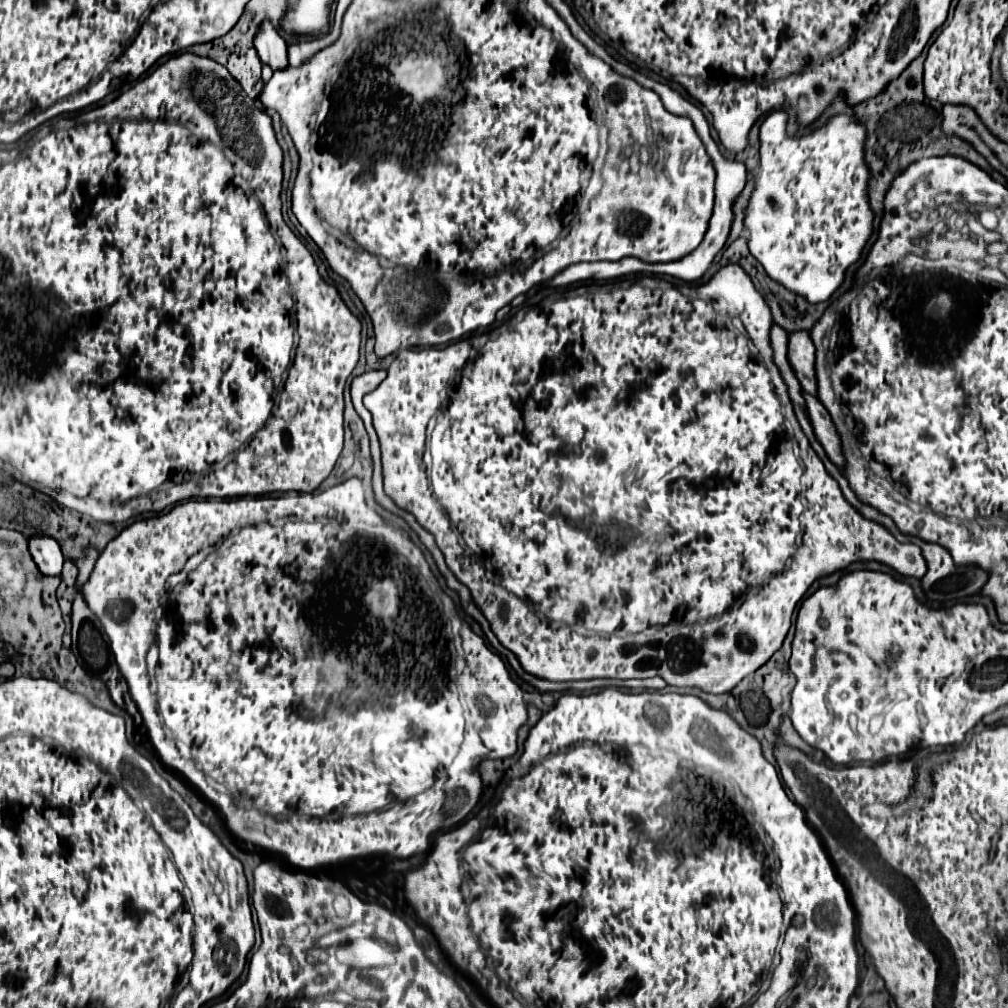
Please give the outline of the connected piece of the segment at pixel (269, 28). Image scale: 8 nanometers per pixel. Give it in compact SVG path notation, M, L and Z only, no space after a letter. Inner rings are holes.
M263 21L257 35L255 35L255 49L259 59L271 69L285 69L287 65L287 43L279 35L277 27L271 21Z

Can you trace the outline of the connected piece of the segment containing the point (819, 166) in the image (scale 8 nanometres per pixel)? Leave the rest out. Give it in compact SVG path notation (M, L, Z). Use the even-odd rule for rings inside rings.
M775 111L771 113L763 123L761 123L759 129L759 173L757 173L757 179L755 179L755 189L749 197L749 205L745 209L745 229L747 229L747 235L749 235L749 251L751 255L765 267L767 275L781 283L785 289L789 289L791 293L795 295L801 295L805 297L809 303L823 303L827 301L845 281L845 271L849 265L857 263L861 253L863 253L863 247L867 245L867 241L871 239L873 235L873 209L869 205L869 181L873 177L867 161L865 161L865 145L867 145L867 127L859 125L855 121L855 115L833 115L829 119L829 123L825 127L819 127L807 135L789 135L787 133L787 123L789 123L789 115L787 111Z

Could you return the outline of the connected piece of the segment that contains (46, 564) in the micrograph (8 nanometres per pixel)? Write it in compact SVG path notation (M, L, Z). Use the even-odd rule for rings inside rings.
M31 537L29 539L31 555L43 575L59 577L63 569L63 553L59 549L59 543L51 537Z

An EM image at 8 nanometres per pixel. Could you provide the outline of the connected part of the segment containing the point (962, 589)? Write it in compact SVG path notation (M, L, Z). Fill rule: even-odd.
M921 539L921 549L923 549L927 565L929 565L929 569L923 577L923 591L929 601L961 601L967 595L981 593L981 589L989 581L989 571L985 571L977 565L955 565L949 551L937 543L927 543Z

